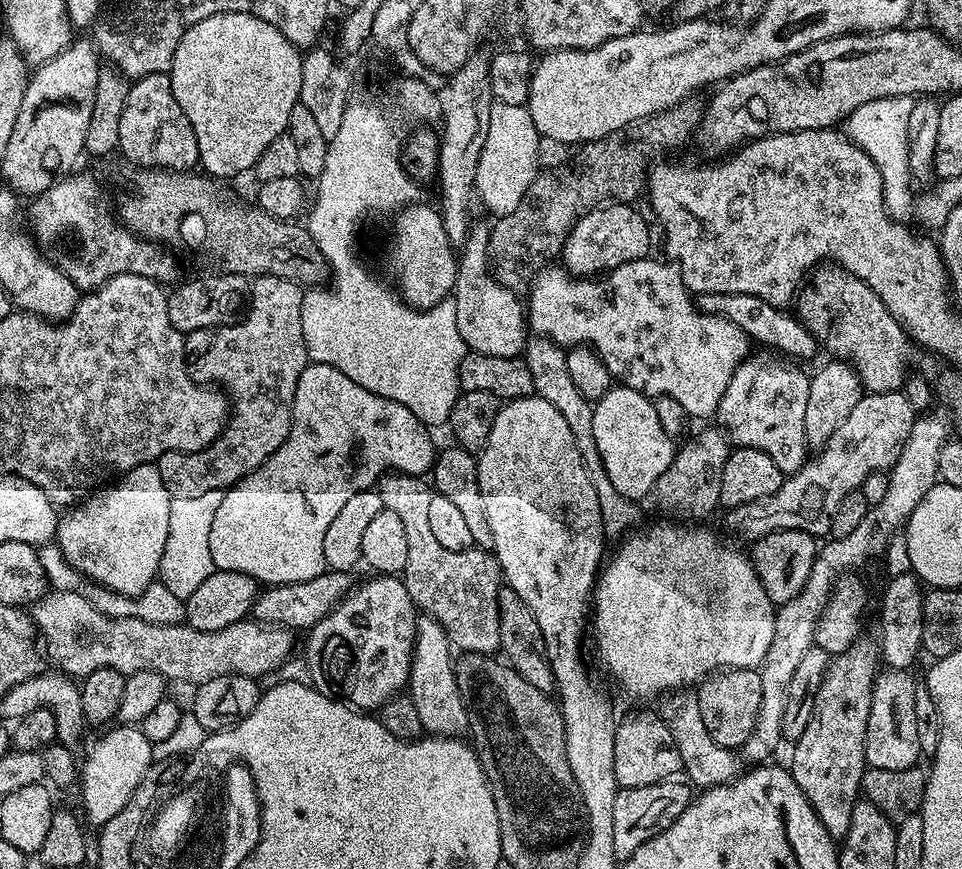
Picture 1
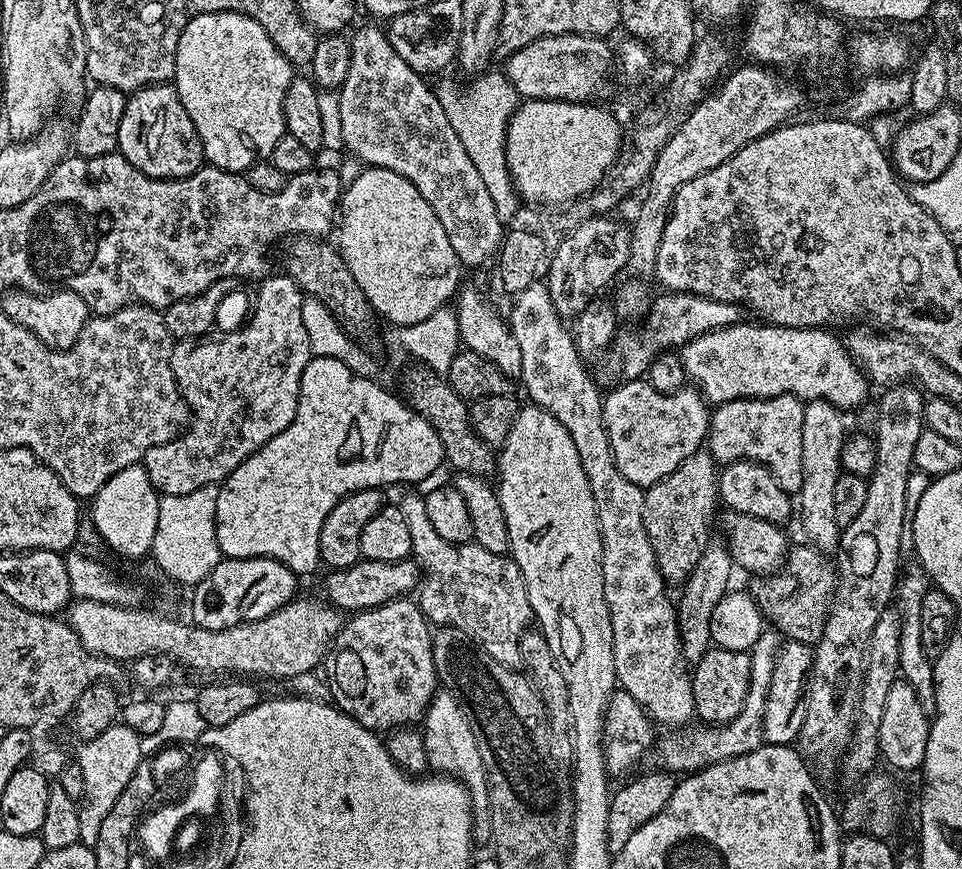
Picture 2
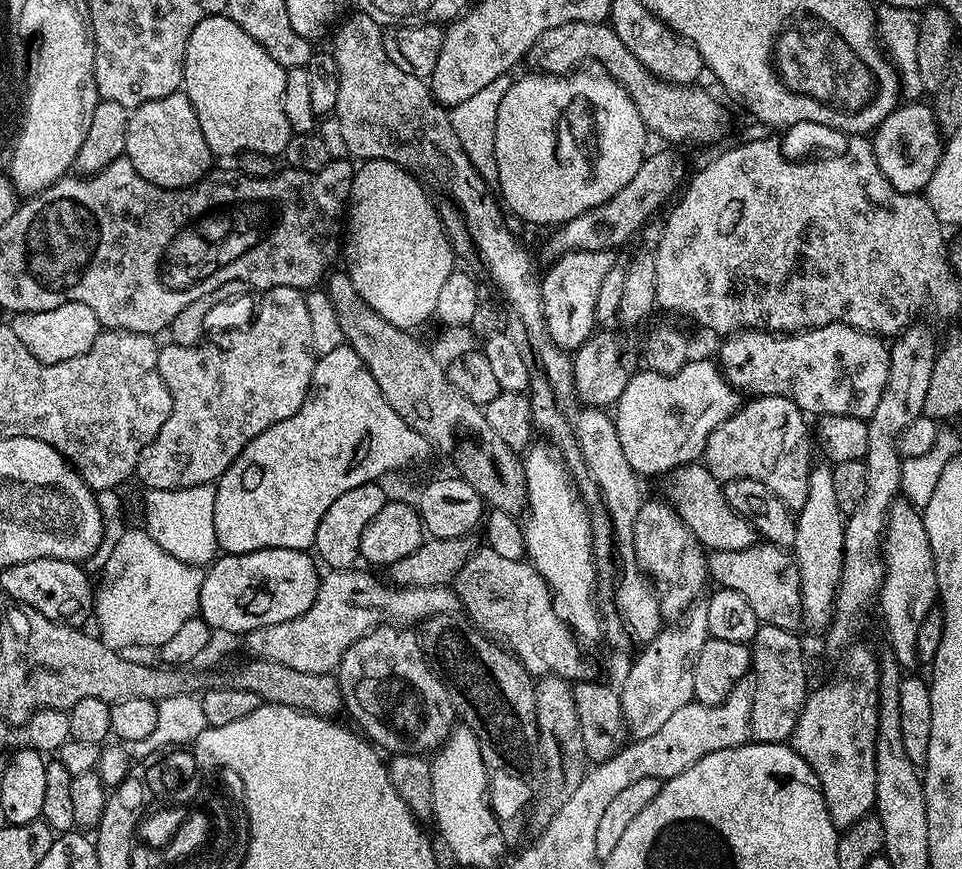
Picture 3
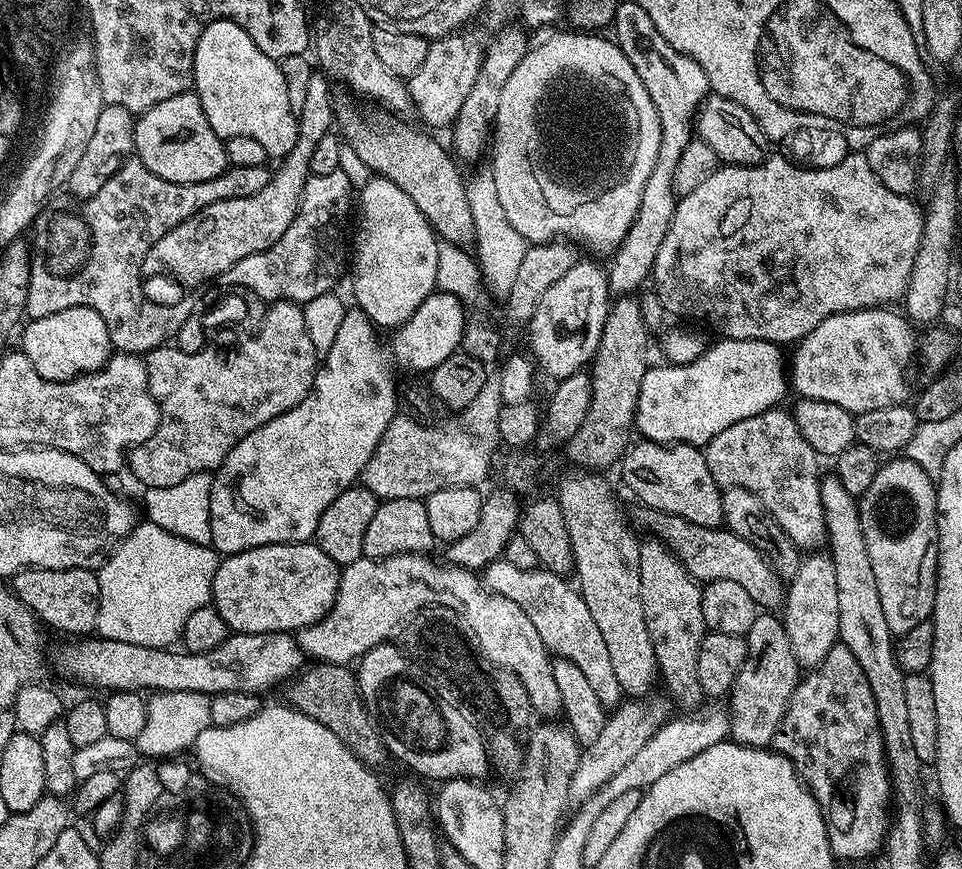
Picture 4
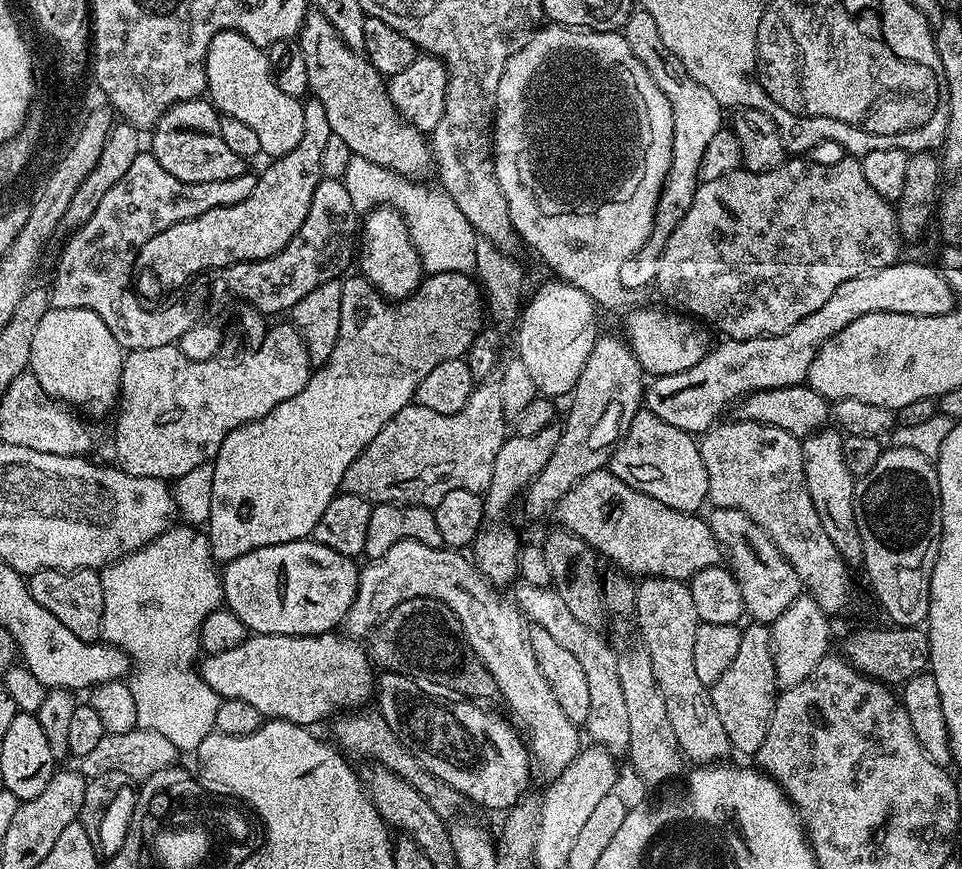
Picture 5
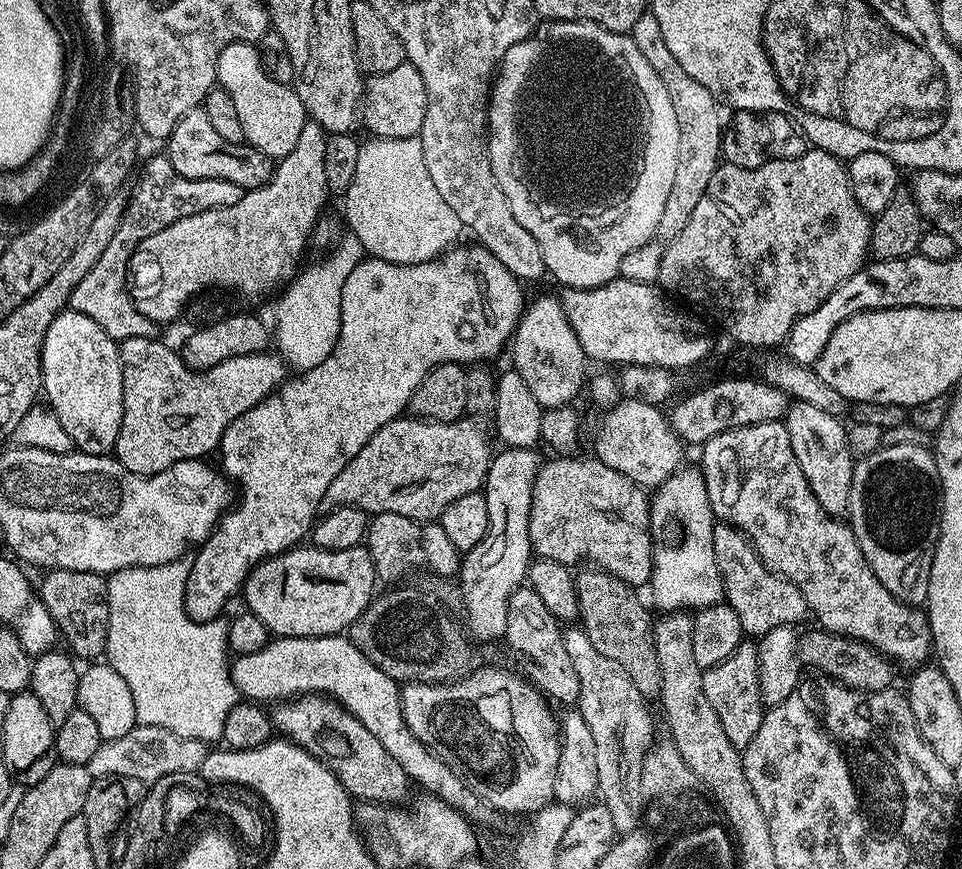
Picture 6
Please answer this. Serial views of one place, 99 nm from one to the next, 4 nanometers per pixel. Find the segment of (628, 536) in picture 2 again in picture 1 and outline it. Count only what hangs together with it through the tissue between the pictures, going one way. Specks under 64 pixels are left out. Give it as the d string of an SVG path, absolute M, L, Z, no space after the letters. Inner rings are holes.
M532 338L527 341L522 358L528 363L530 378L534 378L535 395L546 398L546 402L550 402L550 406L554 406L554 410L558 410L558 414L566 418L566 426L570 426L570 434L574 434L576 445L582 454L582 462L590 474L594 494L598 494L605 537L620 538L631 533L641 523L639 522L641 505L620 494L610 482L610 478L606 478L606 470L594 446L594 414L592 413L594 404L580 393L578 386L574 386L574 378L570 378L568 369L567 351L561 345L555 344L551 338ZM673 691L665 695L659 704L658 715L664 719L666 726L670 726L670 734L674 734L674 744L678 746L683 775L697 789L703 790L712 788L716 784L728 784L741 775L741 757L731 748L718 746L718 742L714 742L714 738L710 738L710 734L706 731L702 714L698 710L698 698L695 691Z

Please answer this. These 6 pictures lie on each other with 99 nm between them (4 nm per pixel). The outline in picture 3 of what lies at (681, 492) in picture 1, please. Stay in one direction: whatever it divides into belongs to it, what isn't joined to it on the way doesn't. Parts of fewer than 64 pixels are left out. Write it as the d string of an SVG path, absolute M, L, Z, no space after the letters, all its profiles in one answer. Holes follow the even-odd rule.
M645 499L644 505L638 510L638 518L634 518L634 530L630 547L636 555L635 563L641 572L652 582L652 589L656 592L656 596L660 599L660 615L665 621L675 622L684 615L684 612L691 604L697 603L700 591L704 588L704 583L709 583L708 575L708 556L704 545L698 542L698 538L694 538L694 534L686 526L686 522L682 522L679 514L672 509L672 505L667 499L660 500Z

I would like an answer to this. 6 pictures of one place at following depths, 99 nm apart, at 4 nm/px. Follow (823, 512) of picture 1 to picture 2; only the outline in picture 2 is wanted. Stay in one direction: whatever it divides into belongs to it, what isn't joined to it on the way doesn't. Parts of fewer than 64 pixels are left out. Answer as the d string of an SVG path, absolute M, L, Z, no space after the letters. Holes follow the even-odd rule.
M709 539L702 558L698 558L692 575L683 585L683 588L685 587L684 597L678 600L678 612L682 617L680 620L680 643L685 661L695 662L700 660L702 654L706 654L713 643L712 612L716 609L722 597L728 595L730 591L728 579L731 578L732 572L734 573L734 565L732 556L728 553L727 543L723 539Z

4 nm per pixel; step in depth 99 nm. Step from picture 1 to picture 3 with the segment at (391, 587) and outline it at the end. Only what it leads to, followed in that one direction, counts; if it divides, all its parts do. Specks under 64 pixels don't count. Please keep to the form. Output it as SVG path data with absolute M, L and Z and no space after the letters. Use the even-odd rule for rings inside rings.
M394 624L370 630L342 654L338 669L347 714L356 719L355 727L377 749L388 754L435 753L451 737L458 720L444 681L428 663L419 635L412 631Z

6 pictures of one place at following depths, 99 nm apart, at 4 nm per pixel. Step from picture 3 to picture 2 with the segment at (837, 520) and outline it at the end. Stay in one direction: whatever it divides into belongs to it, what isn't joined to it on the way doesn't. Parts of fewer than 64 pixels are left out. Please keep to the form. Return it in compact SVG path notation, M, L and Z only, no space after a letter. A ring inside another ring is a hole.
M809 400L804 404L802 414L802 486L798 493L798 520L804 527L807 543L825 554L832 554L840 547L842 526L834 518L834 485L842 474L840 455L849 431L845 409L834 406L825 400Z

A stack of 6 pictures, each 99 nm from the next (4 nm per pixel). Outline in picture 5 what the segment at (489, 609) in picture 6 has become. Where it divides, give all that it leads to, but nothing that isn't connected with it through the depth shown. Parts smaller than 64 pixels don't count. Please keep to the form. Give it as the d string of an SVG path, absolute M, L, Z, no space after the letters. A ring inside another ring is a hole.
M555 423L546 426L546 430L538 430L538 434L525 436L512 434L504 439L502 450L498 450L494 458L494 474L490 474L490 486L488 491L483 493L484 518L487 523L470 546L470 556L476 569L493 586L508 583L511 585L517 579L522 539L520 540L519 534L504 519L507 518L512 503L515 500L517 503L521 499L528 483L540 473L542 466L546 466L546 462L550 462L550 454L554 454L554 446L558 446L559 437L560 428Z

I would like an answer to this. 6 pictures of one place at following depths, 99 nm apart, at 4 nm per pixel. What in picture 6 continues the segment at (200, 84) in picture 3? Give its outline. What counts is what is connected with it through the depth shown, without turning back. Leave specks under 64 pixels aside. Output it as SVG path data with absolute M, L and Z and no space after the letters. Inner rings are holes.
M228 44L226 50L218 54L216 79L219 87L226 94L230 94L235 110L238 110L242 134L247 143L259 152L271 153L276 158L290 154L290 150L294 150L299 136L302 135L302 126L306 119L304 107L295 88L282 82L274 82L274 78L264 73L256 44Z

